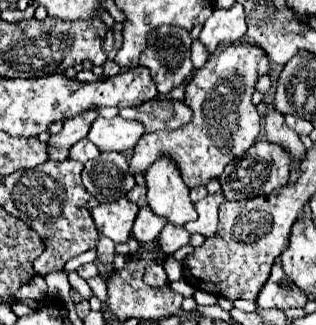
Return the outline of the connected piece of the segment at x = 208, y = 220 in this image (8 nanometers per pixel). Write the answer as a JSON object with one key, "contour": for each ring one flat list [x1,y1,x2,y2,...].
{"contour":[[222,193,216,195,206,195,204,199,196,201,196,211,198,211,198,219,186,223,186,231,188,233,200,233,204,237,212,237,216,233,216,225,218,225,218,207,224,201]]}

